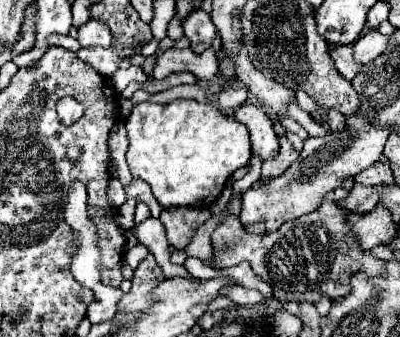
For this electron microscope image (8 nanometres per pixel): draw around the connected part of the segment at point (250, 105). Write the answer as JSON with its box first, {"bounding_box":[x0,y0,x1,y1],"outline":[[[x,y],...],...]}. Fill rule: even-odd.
{"bounding_box":[234,100,278,160],"outline":[[[246,100],[236,112],[234,118],[242,122],[252,140],[252,154],[260,156],[262,160],[272,160],[278,154],[278,136],[274,132],[274,124],[264,112],[264,106],[258,102]]]}

